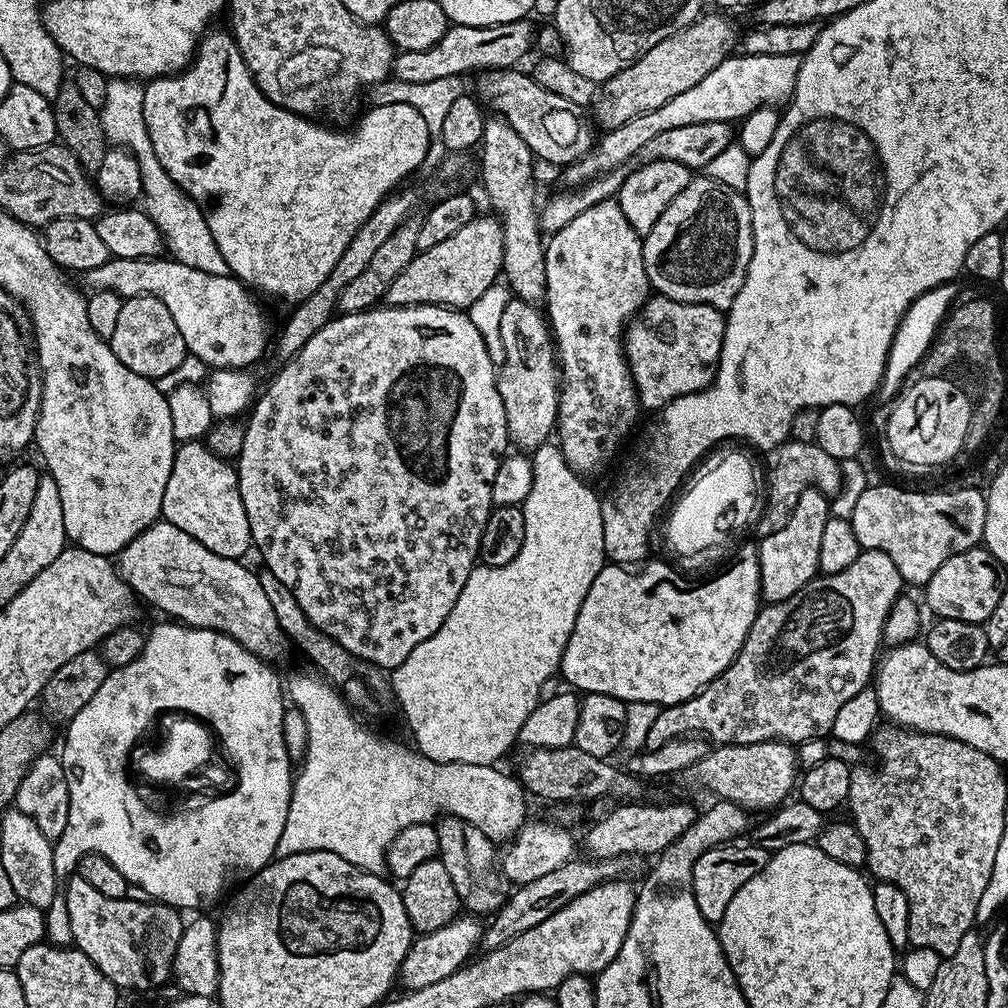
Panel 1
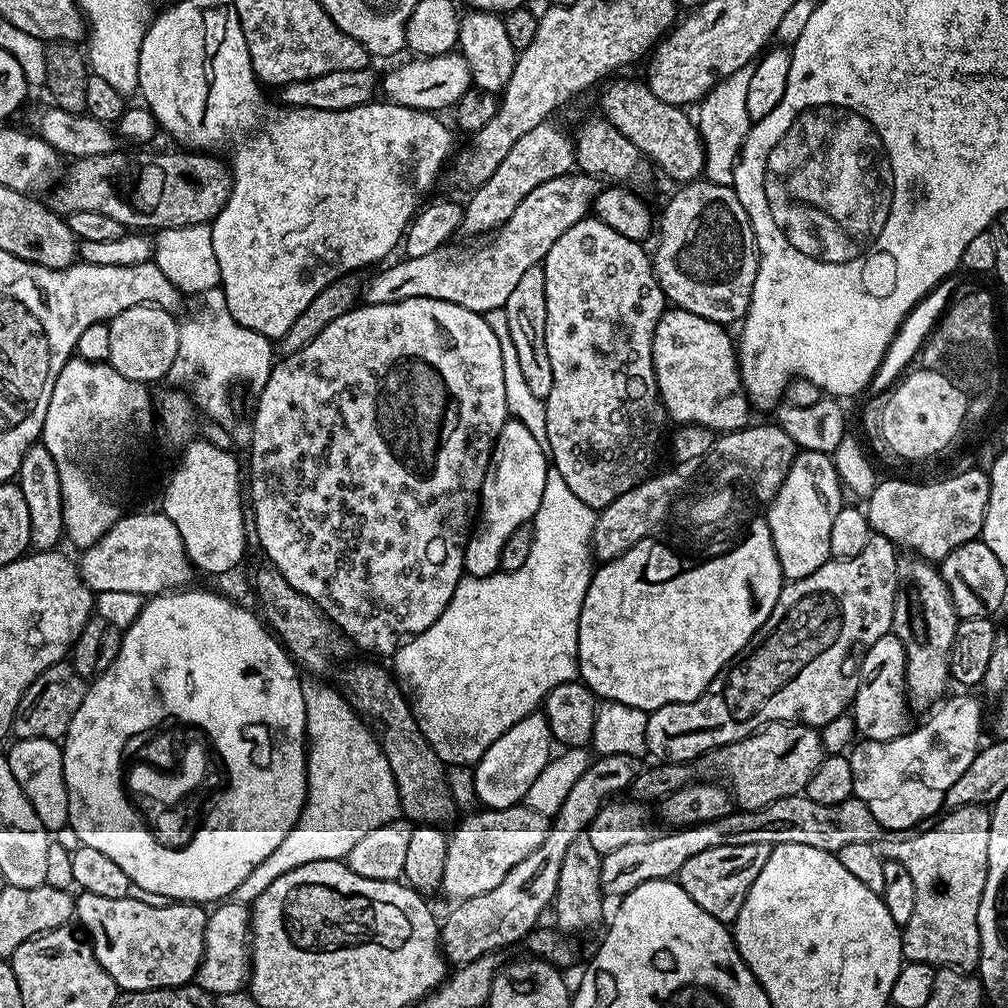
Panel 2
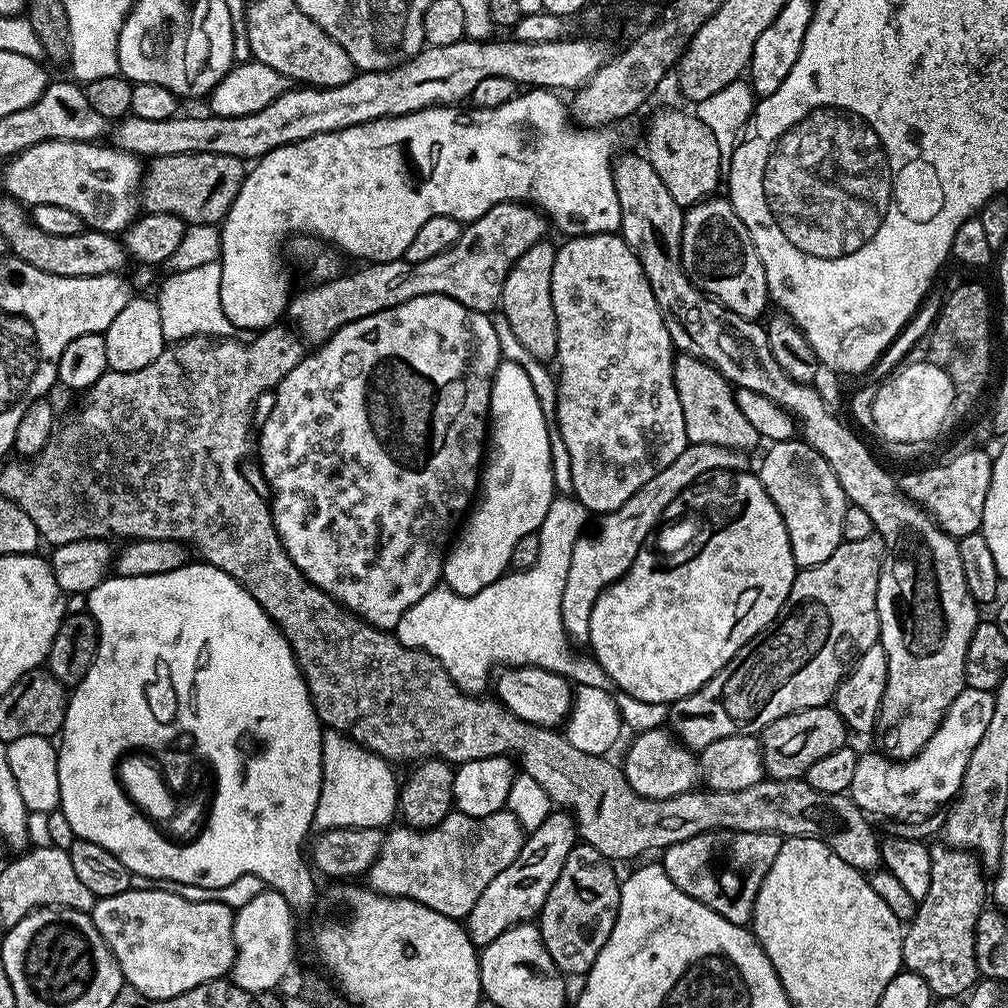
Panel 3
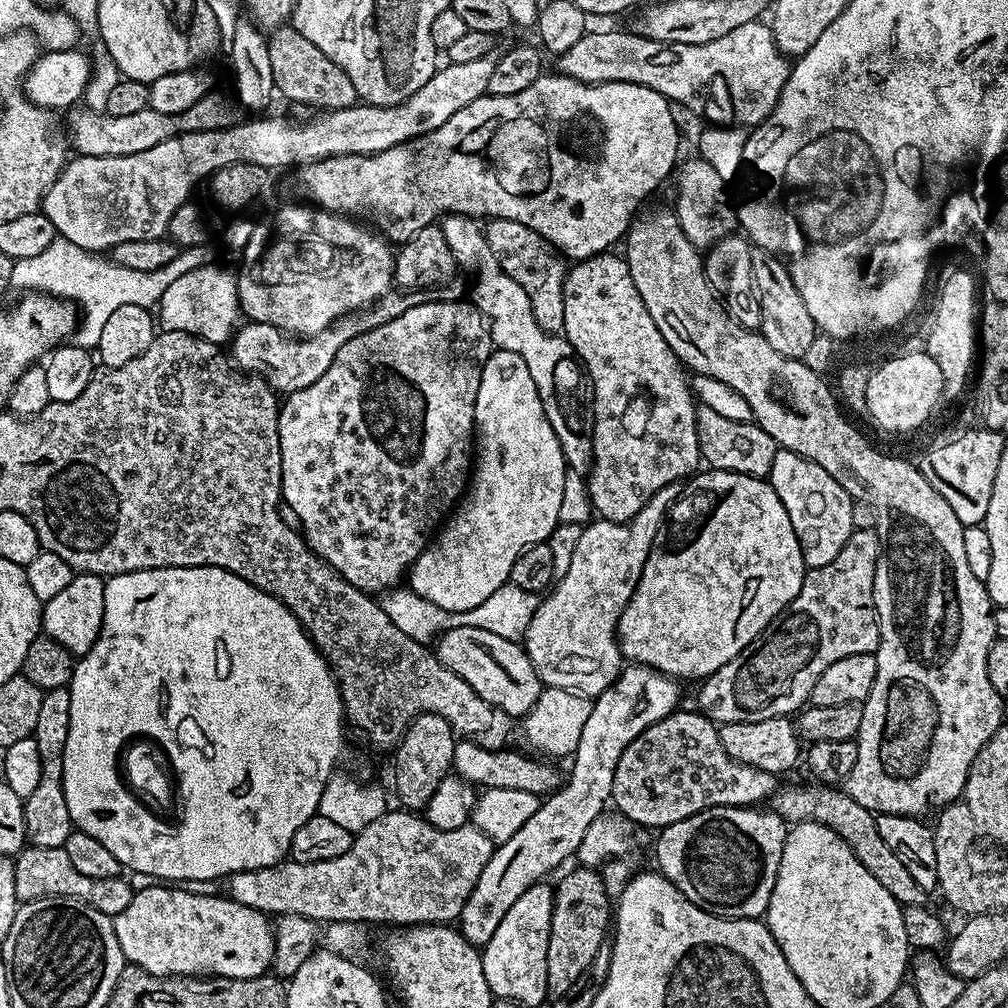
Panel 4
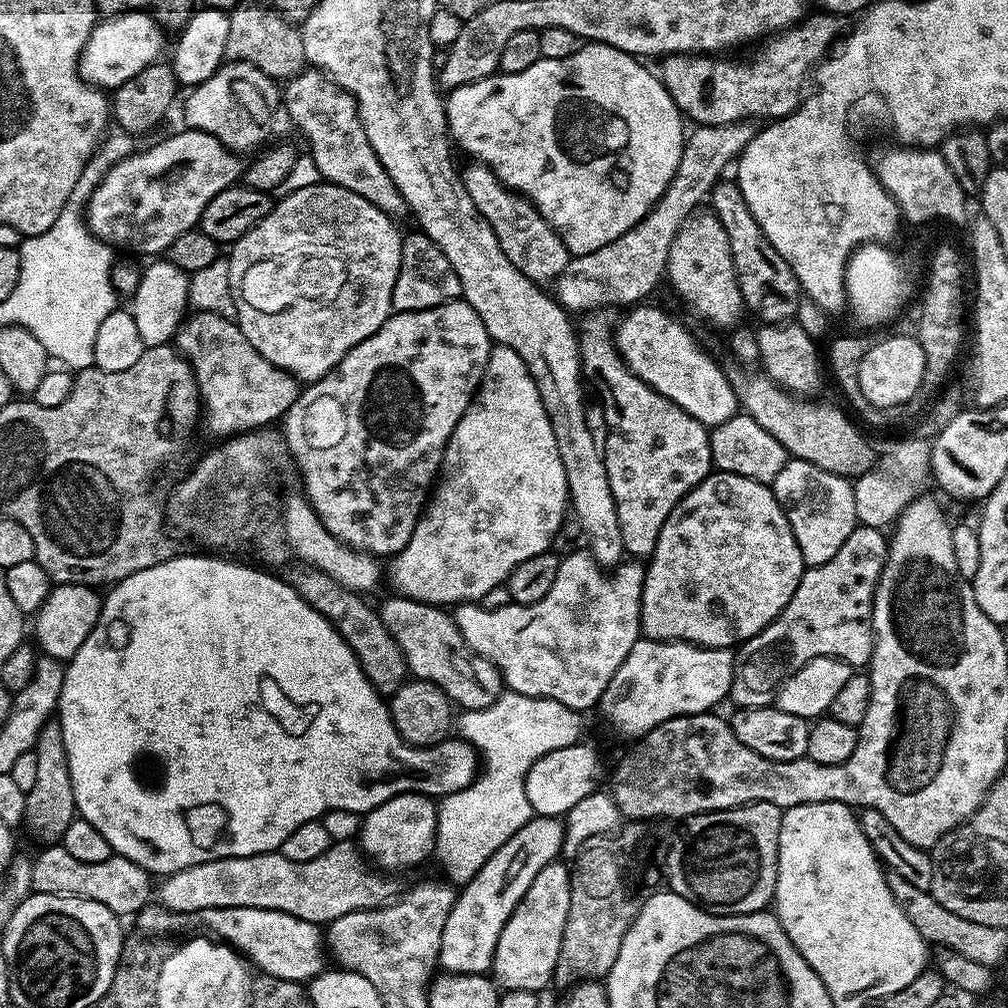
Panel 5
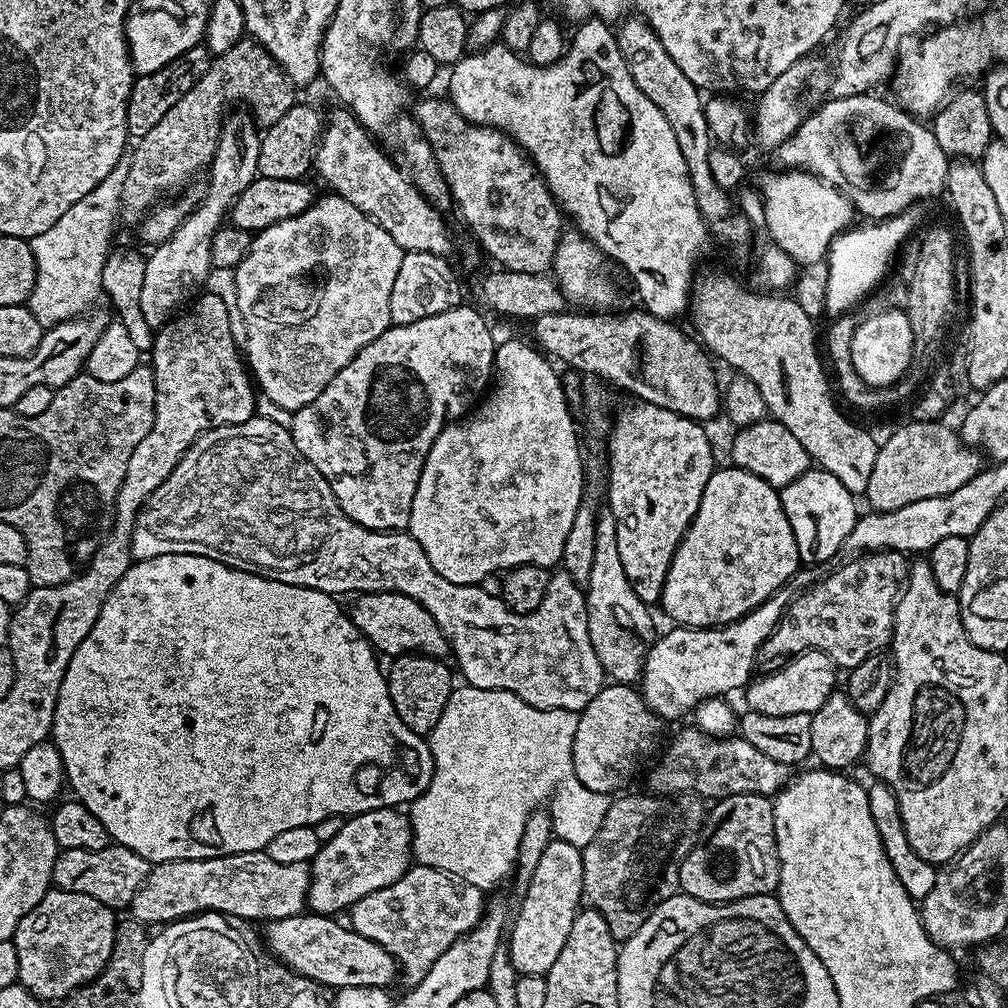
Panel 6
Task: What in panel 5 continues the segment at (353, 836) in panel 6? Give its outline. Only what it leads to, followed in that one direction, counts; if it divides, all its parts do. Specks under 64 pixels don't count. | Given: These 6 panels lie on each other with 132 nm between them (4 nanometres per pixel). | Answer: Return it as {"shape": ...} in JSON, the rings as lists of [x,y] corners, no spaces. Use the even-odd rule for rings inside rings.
{"shape":[[[403,792],[386,802],[382,802],[382,806],[370,810],[361,819],[358,847],[377,869],[388,874],[396,874],[392,872],[398,871],[399,868],[412,868],[415,864],[422,863],[428,855],[433,855],[439,827],[440,814],[437,801],[433,797],[424,796],[420,792]]]}

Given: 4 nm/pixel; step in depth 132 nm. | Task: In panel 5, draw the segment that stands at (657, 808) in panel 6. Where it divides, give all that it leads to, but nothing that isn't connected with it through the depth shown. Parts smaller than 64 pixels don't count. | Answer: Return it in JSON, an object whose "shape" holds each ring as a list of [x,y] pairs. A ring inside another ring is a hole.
{"shape":[[[628,820],[615,831],[590,838],[577,850],[576,865],[570,868],[570,910],[556,963],[557,985],[603,981],[618,962],[626,930],[665,879],[668,849],[674,839],[667,827],[667,823],[654,820]]]}

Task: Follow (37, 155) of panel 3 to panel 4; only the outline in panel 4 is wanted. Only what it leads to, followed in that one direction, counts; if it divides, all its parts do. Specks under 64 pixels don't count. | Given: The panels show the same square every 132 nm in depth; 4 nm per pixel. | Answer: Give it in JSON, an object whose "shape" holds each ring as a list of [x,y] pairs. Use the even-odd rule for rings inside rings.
{"shape":[[[476,56],[473,60],[460,60],[457,64],[448,64],[437,67],[436,72],[430,78],[430,82],[426,82],[426,86],[422,86],[418,90],[414,90],[414,94],[410,94],[406,99],[394,104],[369,104],[367,102],[357,102],[349,106],[349,108],[333,108],[323,111],[317,120],[308,120],[305,124],[291,124],[288,120],[248,120],[237,122],[231,128],[219,128],[218,130],[210,130],[209,132],[191,132],[190,134],[182,134],[170,138],[166,142],[158,142],[158,146],[150,146],[150,150],[142,150],[140,154],[122,154],[121,156],[82,156],[79,154],[73,155],[71,159],[65,163],[64,169],[60,171],[58,176],[54,178],[54,182],[46,190],[44,195],[44,203],[42,210],[46,214],[46,218],[50,218],[50,222],[54,222],[56,227],[57,237],[61,240],[69,240],[74,242],[74,246],[85,248],[87,252],[95,254],[101,253],[104,250],[110,250],[118,244],[118,242],[139,242],[142,238],[150,238],[151,240],[161,239],[168,231],[168,222],[174,210],[178,206],[189,203],[192,192],[192,187],[199,180],[207,181],[213,172],[217,172],[222,166],[228,166],[234,162],[241,160],[242,162],[250,162],[254,166],[262,166],[269,170],[275,168],[286,168],[291,166],[299,166],[301,164],[311,163],[313,160],[325,160],[328,156],[345,156],[346,154],[358,154],[359,156],[369,156],[373,152],[381,152],[386,148],[393,148],[395,144],[404,144],[409,140],[414,140],[418,136],[424,136],[428,132],[433,132],[442,126],[442,122],[450,122],[450,118],[454,118],[454,114],[458,114],[458,110],[462,110],[462,106],[470,106],[470,102],[474,102],[478,98],[486,95],[486,86],[490,83],[490,74],[494,70],[494,59],[484,56]]]}

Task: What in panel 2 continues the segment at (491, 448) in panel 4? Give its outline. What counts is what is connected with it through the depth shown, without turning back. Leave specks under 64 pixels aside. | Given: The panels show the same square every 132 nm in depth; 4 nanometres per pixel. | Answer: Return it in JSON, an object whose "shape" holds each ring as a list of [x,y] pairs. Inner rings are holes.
{"shape":[[[513,418],[505,420],[496,445],[492,447],[492,457],[480,491],[478,515],[466,542],[464,571],[467,575],[493,576],[498,571],[506,538],[535,518],[549,471],[550,456],[538,446],[538,441],[526,430],[526,426]]]}

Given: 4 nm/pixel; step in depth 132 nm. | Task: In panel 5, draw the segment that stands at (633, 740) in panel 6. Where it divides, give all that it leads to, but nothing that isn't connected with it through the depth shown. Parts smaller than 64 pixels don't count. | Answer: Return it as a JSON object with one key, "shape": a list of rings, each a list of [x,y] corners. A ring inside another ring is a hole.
{"shape":[[[577,742],[562,750],[550,750],[526,774],[524,789],[530,798],[530,806],[537,816],[567,817],[572,807],[601,787],[600,752],[592,744]]]}

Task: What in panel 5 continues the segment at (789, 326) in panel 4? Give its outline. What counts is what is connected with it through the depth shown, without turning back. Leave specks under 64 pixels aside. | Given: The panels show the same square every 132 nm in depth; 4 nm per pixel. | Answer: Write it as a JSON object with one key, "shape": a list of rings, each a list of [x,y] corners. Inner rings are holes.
{"shape":[[[719,181],[712,188],[708,202],[711,211],[725,227],[727,238],[730,240],[736,281],[745,309],[750,314],[756,314],[765,325],[778,326],[787,323],[795,315],[797,303],[802,296],[800,284],[790,264],[770,245],[769,239],[762,233],[761,226],[746,206],[740,188],[733,181]]]}

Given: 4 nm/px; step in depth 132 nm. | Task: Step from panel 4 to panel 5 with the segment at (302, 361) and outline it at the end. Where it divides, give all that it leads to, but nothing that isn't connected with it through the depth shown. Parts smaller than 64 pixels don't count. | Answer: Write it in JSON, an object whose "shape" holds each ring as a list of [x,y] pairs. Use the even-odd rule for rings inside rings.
{"shape":[[[193,311],[175,332],[174,347],[196,374],[196,385],[202,401],[202,424],[214,435],[220,436],[216,438],[228,438],[233,434],[275,425],[301,394],[302,388],[296,377],[286,370],[275,368],[269,360],[262,358],[262,354],[258,354],[258,350],[246,342],[246,334],[242,334],[235,319],[214,312]]]}

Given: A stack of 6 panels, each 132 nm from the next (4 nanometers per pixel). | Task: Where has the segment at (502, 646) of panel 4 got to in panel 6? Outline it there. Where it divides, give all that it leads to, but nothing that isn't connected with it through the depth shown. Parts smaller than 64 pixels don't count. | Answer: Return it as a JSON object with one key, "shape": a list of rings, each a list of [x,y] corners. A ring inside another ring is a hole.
{"shape":[[[362,592],[353,600],[356,601],[350,607],[350,615],[354,626],[377,653],[385,652],[388,658],[405,654],[437,658],[449,655],[448,639],[442,634],[438,622],[434,622],[434,618],[430,618],[428,611],[418,602],[414,602],[414,598],[397,592]]]}

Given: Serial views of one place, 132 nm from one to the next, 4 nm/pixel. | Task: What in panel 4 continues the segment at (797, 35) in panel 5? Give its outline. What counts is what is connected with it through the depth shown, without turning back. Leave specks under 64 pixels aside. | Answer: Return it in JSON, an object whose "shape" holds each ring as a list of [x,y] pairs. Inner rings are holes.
{"shape":[[[763,19],[742,22],[714,41],[702,42],[701,45],[686,45],[682,42],[655,41],[652,38],[639,36],[633,30],[627,32],[584,33],[574,46],[559,53],[559,75],[569,76],[587,84],[605,84],[606,82],[626,82],[641,84],[658,94],[662,94],[673,105],[681,104],[692,112],[704,108],[707,123],[712,126],[755,126],[767,120],[782,90],[788,81],[790,71],[789,57],[780,52],[775,45],[772,29]]]}

